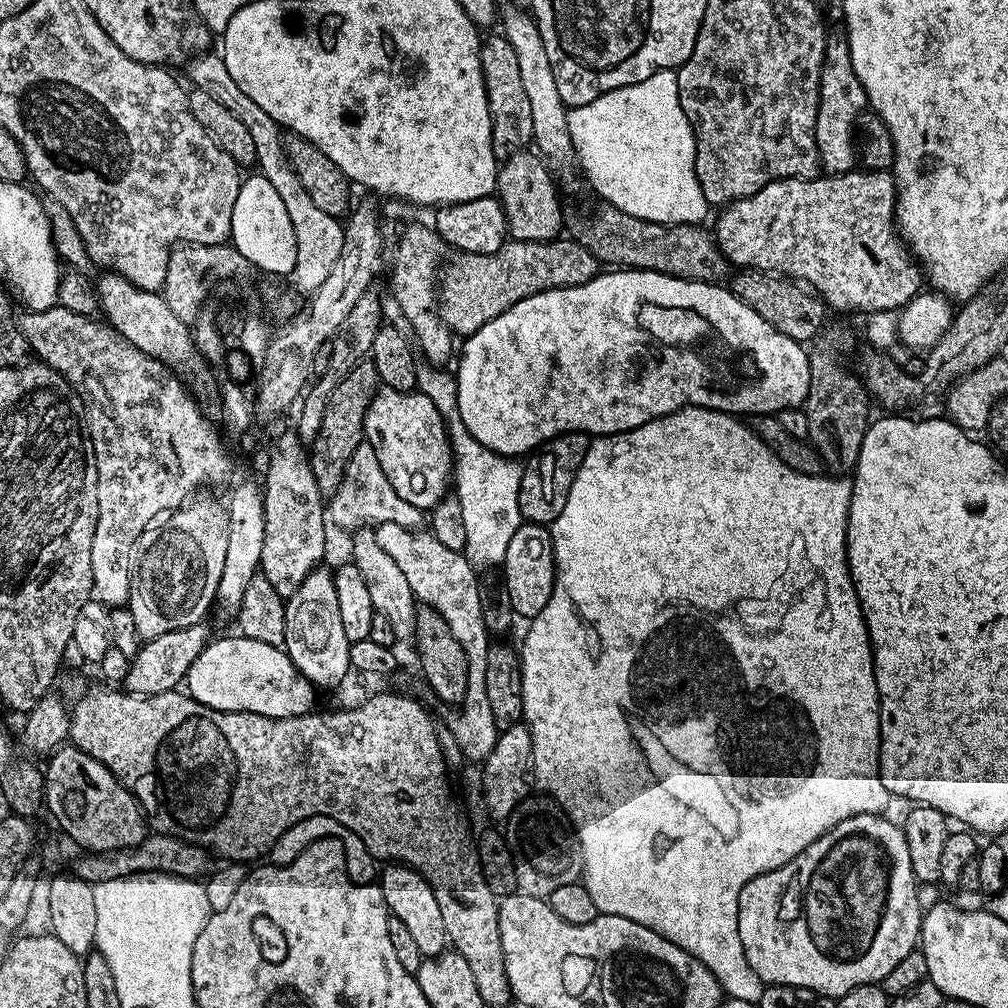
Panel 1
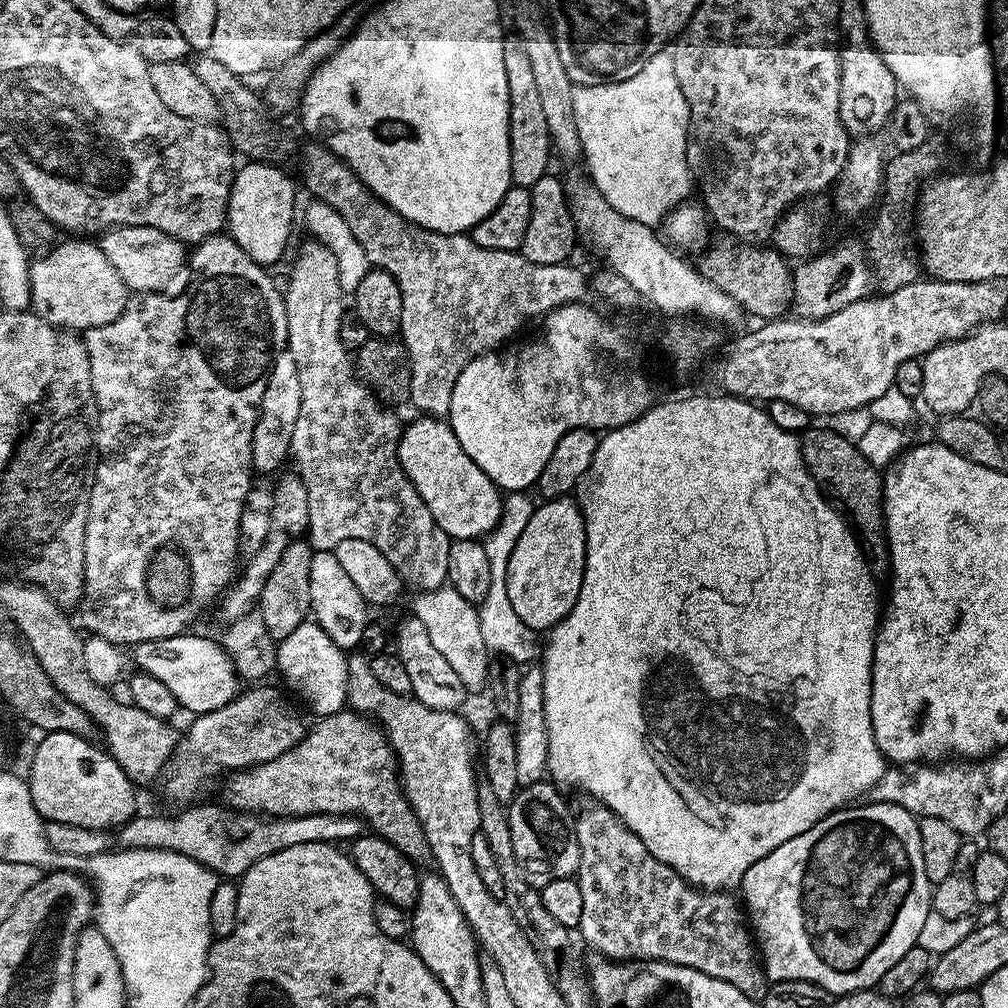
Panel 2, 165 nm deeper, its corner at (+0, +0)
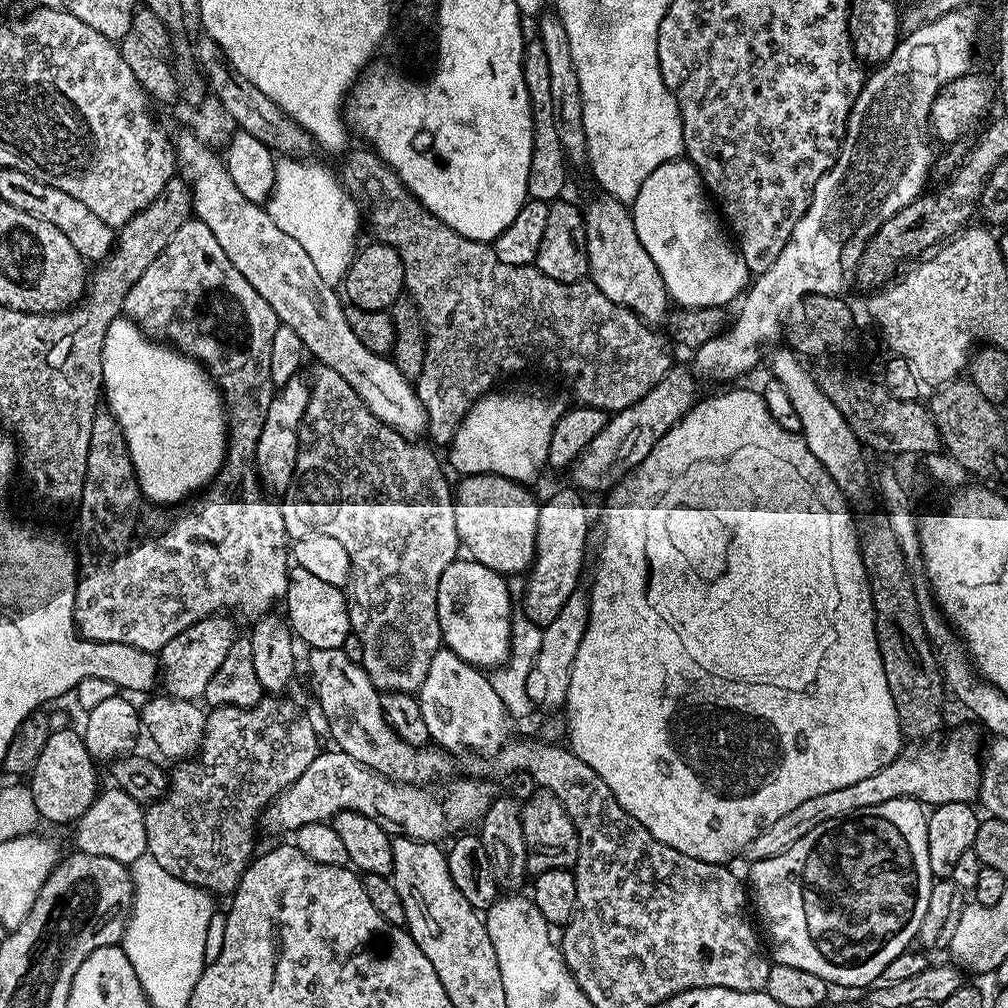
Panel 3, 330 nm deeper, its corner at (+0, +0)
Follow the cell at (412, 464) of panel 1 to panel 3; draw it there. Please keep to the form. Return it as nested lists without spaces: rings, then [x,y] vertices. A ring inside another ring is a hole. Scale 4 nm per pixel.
[[[466,476],[459,481],[460,485],[454,488],[454,503],[456,505],[456,525],[458,526],[458,534],[460,535],[460,543],[463,551],[467,553],[471,559],[476,560],[482,566],[486,566],[490,570],[500,573],[501,576],[507,578],[509,576],[518,576],[527,573],[532,566],[532,559],[536,557],[536,535],[538,534],[538,516],[540,514],[540,504],[530,493],[527,492],[523,483],[515,480],[507,480],[501,476]]]

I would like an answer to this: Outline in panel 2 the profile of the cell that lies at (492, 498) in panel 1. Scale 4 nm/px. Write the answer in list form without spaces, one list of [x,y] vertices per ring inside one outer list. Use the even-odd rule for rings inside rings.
[[[511,492],[505,495],[504,508],[501,512],[500,521],[483,541],[486,556],[490,560],[490,588],[487,590],[484,599],[479,603],[477,612],[479,614],[479,625],[481,627],[482,640],[486,643],[486,648],[493,655],[511,659],[519,665],[524,666],[531,663],[535,654],[540,650],[539,635],[532,628],[526,626],[518,614],[514,611],[514,606],[510,603],[510,596],[506,591],[505,580],[506,570],[509,566],[510,554],[513,553],[514,543],[518,540],[526,524],[533,516],[535,501],[530,500],[527,493]]]

